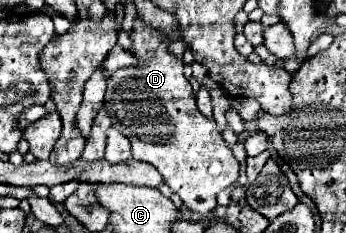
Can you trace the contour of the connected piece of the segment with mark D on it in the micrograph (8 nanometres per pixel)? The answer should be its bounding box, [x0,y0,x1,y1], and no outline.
[105,19,239,215]

